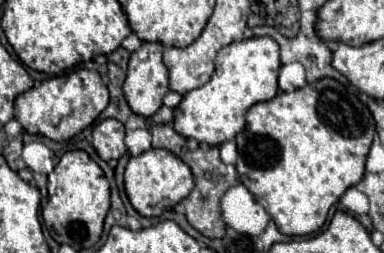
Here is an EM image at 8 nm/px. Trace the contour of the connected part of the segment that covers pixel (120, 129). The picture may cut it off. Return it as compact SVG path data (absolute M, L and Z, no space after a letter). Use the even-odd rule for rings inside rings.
M105 119L93 129L93 147L97 149L103 161L119 159L127 151L123 139L125 139L125 127L117 119Z

